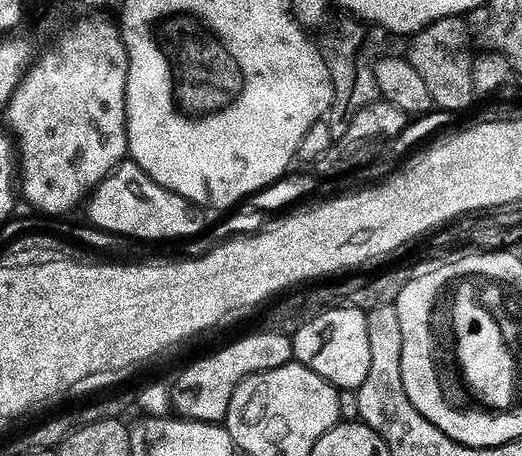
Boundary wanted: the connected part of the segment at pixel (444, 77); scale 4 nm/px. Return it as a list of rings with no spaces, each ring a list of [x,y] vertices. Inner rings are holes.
[[[447,20],[435,22],[427,30],[417,35],[418,58],[416,65],[424,84],[428,84],[430,101],[442,110],[466,110],[476,101],[474,92],[474,42],[470,30],[461,26],[461,21]]]

